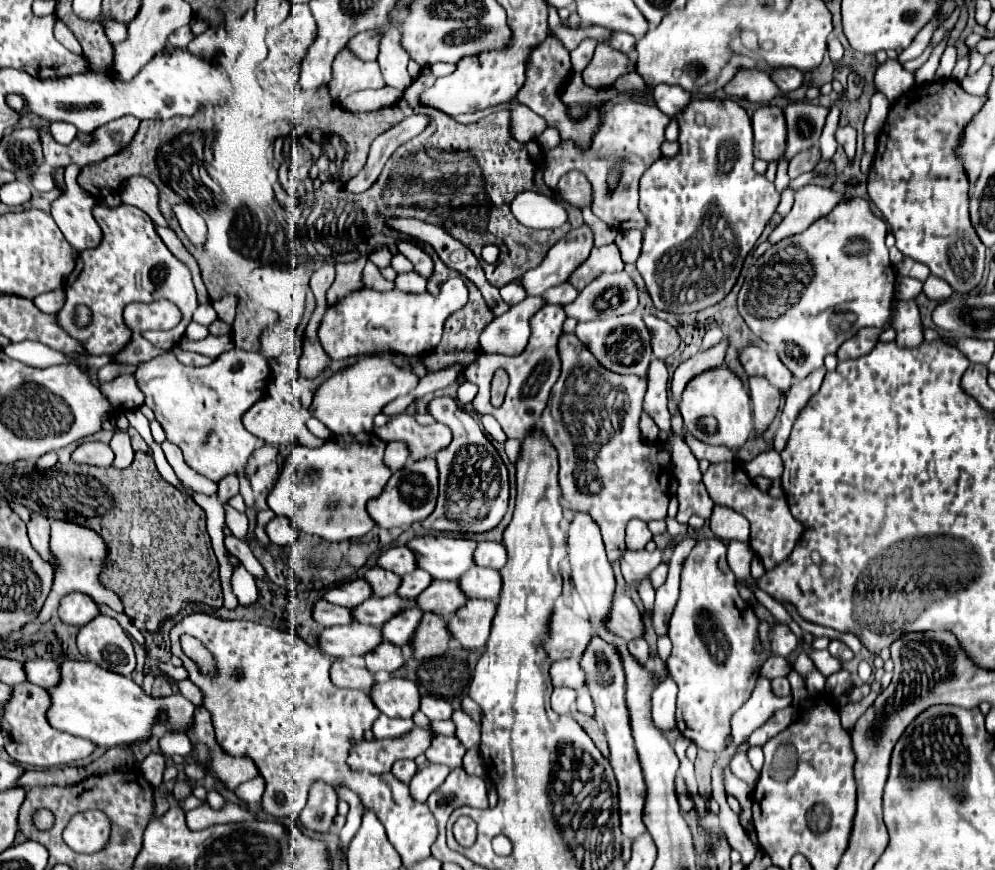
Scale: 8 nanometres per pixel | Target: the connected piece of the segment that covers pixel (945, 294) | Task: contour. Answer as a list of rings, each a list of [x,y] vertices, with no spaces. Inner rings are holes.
[[[929,276],[927,282],[923,284],[923,294],[929,300],[941,302],[941,300],[947,300],[953,294],[953,288],[949,288],[949,284],[945,284],[945,280],[937,280],[937,276]]]

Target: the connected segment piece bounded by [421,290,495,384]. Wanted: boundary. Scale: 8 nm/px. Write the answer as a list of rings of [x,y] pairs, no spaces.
[[[475,290],[475,294],[469,296],[469,304],[467,304],[463,310],[459,310],[457,314],[453,314],[451,324],[446,324],[445,321],[443,338],[441,338],[439,346],[437,346],[433,352],[429,352],[429,354],[425,354],[425,356],[421,358],[423,366],[425,366],[427,370],[435,372],[435,370],[449,368],[449,366],[453,366],[453,364],[461,364],[463,370],[461,370],[461,374],[459,374],[459,378],[457,378],[457,384],[463,384],[463,382],[465,382],[465,374],[463,374],[465,368],[467,368],[469,364],[473,364],[473,362],[481,356],[481,350],[479,350],[479,336],[481,336],[483,328],[485,328],[493,318],[495,318],[495,316],[493,316],[493,312],[489,310],[487,302],[481,298],[481,292]]]

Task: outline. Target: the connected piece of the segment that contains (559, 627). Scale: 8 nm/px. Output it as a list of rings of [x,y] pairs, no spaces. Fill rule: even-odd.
[[[555,608],[553,632],[545,640],[551,660],[581,658],[593,638],[593,628],[587,618],[577,616],[571,608]]]

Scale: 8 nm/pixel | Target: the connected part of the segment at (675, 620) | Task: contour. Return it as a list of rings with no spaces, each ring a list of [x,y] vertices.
[[[705,538],[695,544],[681,572],[681,596],[671,616],[669,638],[673,652],[667,660],[673,680],[679,686],[677,726],[679,732],[699,748],[723,752],[731,736],[731,716],[751,696],[753,672],[767,656],[769,646],[755,652],[755,634],[759,620],[753,608],[739,596],[735,574],[725,560],[727,546],[717,538]]]

